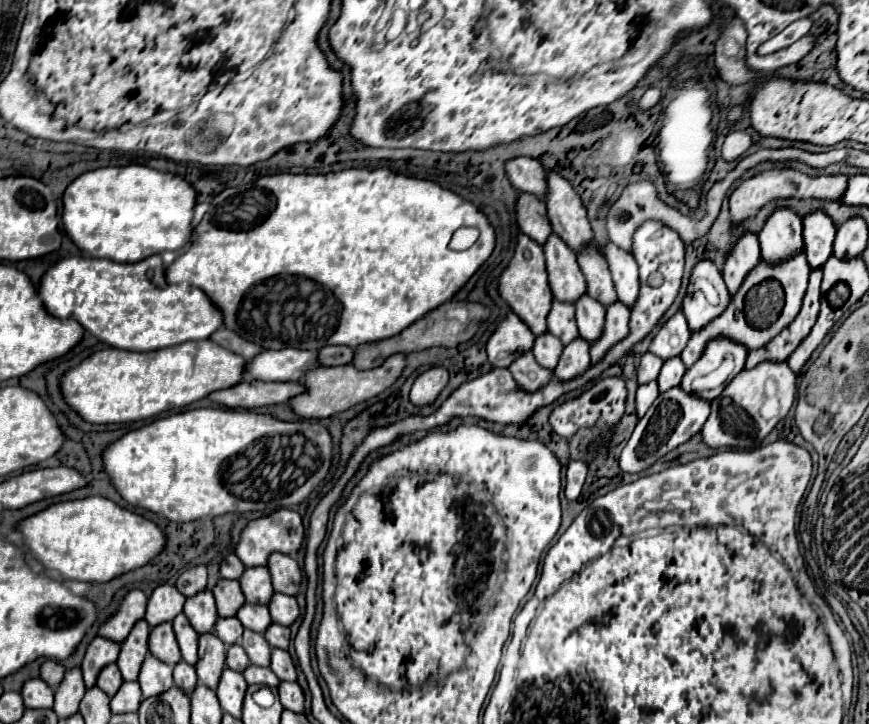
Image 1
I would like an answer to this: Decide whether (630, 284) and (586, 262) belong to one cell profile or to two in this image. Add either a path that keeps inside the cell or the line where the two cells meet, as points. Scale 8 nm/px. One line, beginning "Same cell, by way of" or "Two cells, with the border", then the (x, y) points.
Two cells, with the border (603, 255), (604, 259), (608, 262), (614, 280), (615, 290), (618, 294), (619, 302)

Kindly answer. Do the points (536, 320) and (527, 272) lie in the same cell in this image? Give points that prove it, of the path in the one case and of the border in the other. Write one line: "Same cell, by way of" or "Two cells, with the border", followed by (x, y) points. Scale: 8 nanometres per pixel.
Same cell, by way of (528, 316)

